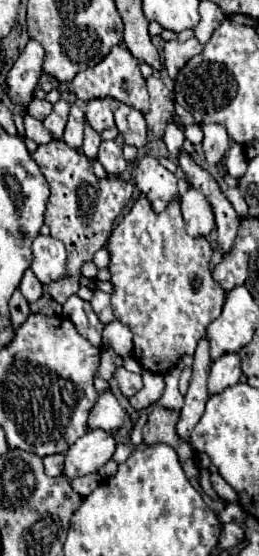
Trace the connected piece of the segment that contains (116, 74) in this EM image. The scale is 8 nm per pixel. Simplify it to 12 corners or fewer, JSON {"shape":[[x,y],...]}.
{"shape":[[125,44],[79,72],[69,92],[79,100],[115,98],[147,112],[139,60]]}

